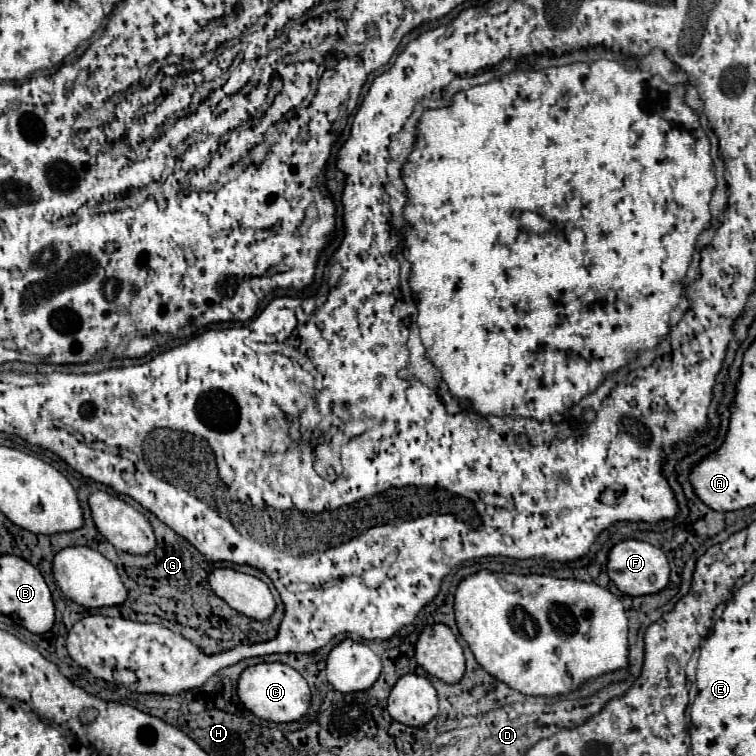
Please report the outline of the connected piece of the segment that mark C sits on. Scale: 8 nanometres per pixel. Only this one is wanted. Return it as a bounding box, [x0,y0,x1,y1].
[237,663,311,723]

